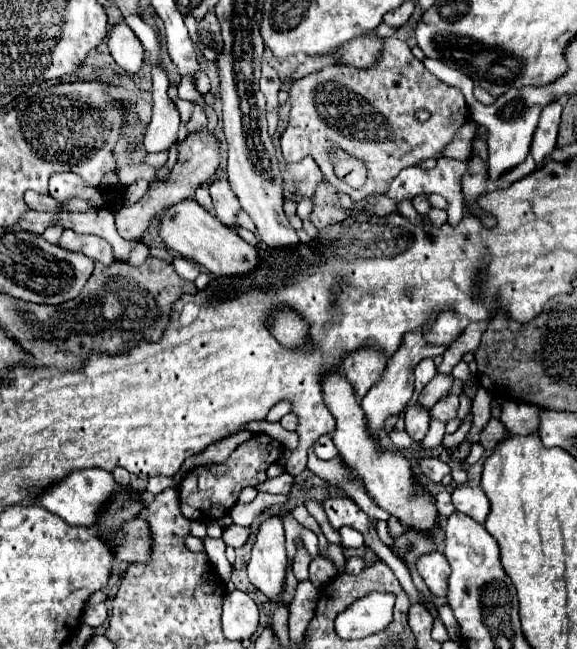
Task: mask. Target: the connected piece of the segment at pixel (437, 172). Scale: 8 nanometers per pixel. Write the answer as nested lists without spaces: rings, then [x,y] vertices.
[[[442,157],[436,167],[432,171],[422,171],[420,167],[408,167],[404,171],[400,171],[394,181],[390,183],[390,189],[382,195],[368,195],[366,197],[366,203],[368,207],[374,205],[374,201],[378,197],[390,197],[390,199],[414,199],[416,195],[422,195],[422,193],[438,193],[442,195],[446,201],[448,201],[448,219],[450,219],[450,225],[456,225],[460,219],[462,219],[462,213],[464,213],[464,193],[462,193],[462,177],[468,169],[468,163],[464,161],[456,161],[456,159],[448,159],[448,157]]]

